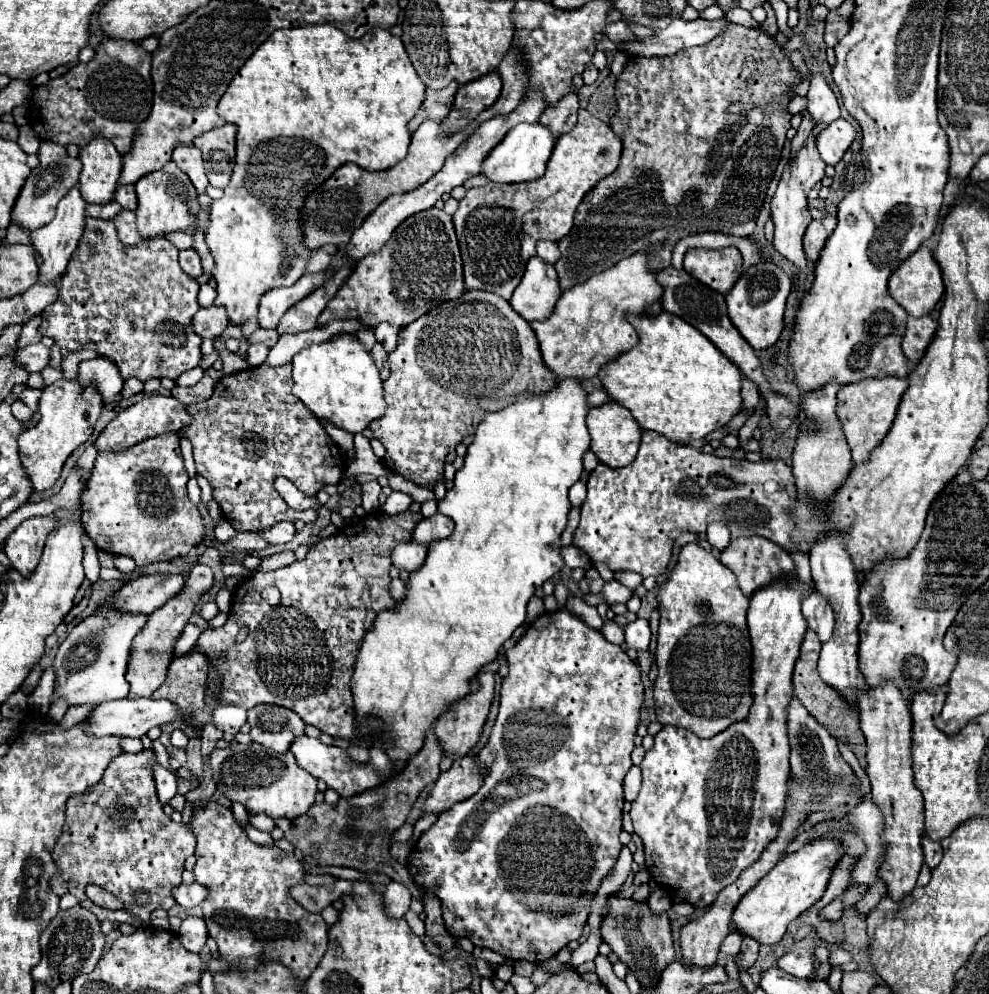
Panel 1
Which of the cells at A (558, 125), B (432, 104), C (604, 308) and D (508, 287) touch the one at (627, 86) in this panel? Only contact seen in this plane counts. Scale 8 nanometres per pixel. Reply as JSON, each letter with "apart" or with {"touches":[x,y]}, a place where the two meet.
{"A":"apart","B":"apart","C":{"touches":[607,268]},"D":{"touches":[597,182]}}

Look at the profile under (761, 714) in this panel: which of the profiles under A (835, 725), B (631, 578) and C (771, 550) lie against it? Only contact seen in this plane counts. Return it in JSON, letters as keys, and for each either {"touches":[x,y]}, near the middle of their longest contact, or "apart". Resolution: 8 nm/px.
{"A":{"touches":[795,662]},"B":"apart","C":{"touches":[772,582]}}

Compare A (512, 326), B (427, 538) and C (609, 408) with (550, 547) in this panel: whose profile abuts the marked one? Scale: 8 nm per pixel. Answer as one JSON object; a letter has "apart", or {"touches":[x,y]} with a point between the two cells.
{"A":{"touches":[513,402]},"B":{"touches":[452,529]},"C":{"touches":[588,429]}}

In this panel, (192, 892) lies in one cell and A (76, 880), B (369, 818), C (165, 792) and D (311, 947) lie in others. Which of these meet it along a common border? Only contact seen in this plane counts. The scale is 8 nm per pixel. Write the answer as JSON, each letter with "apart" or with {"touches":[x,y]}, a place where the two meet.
{"A":{"touches":[171,893]},"B":"apart","C":"apart","D":{"touches":[205,889]}}

